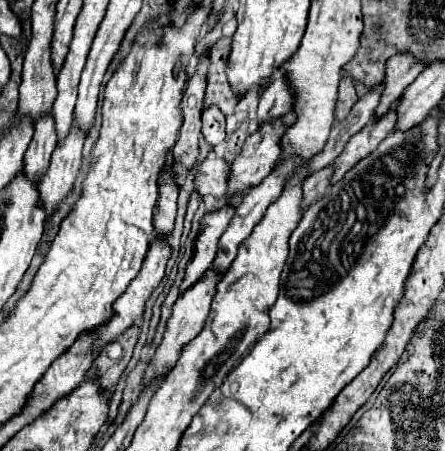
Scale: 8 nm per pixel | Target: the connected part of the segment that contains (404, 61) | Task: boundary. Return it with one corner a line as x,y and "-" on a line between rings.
397,53
387,61
387,73
385,73
385,91
379,101
379,107
375,109
375,117
383,115
389,111
389,107
403,95
407,85
415,81
415,77
421,73
425,63
421,59
411,57
411,53

